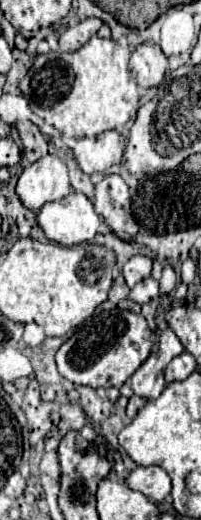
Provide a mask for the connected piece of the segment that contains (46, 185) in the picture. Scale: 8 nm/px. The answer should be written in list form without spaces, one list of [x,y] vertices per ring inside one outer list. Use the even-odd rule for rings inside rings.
[[[57,155],[41,157],[27,165],[17,181],[17,195],[27,209],[35,213],[47,201],[59,201],[71,193],[67,165]]]

